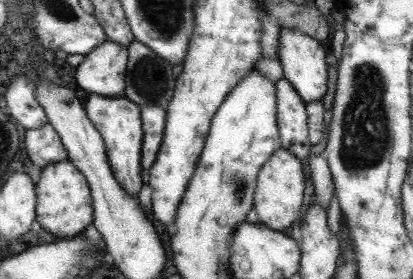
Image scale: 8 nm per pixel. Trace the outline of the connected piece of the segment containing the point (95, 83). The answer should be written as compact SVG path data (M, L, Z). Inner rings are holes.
M104 40L94 51L88 52L78 66L76 86L98 96L124 96L128 62L129 51L126 46Z

